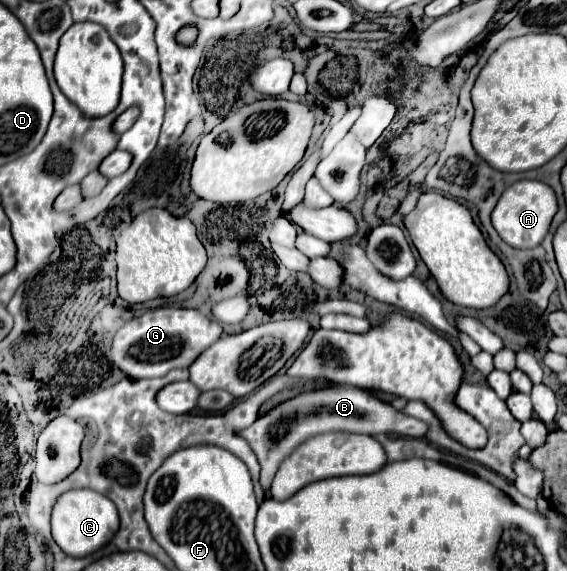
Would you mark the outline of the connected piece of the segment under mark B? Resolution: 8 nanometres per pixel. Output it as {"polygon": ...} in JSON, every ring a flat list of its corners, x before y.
{"polygon":[[335,385,331,389,301,393,273,411,269,411,265,417,259,417,247,431,247,441,251,443,253,451,259,457,261,463,261,487,263,491,269,491,273,475,279,467,279,463,303,441,307,441,313,435,327,433,327,431,347,431,347,433,365,433,365,435,377,435,377,433,399,433,405,437,419,437,423,439,429,431,427,423,399,415,391,405,375,399,365,389,359,387,347,387,347,385]]}

